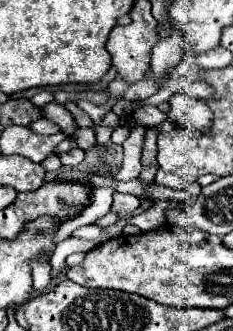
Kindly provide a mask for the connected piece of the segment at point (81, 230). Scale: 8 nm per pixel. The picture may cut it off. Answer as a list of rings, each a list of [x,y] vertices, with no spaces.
[[[90,225],[90,227],[78,227],[76,231],[72,231],[72,237],[94,239],[94,241],[98,241],[98,243],[104,243],[104,241],[106,241],[106,235],[104,235],[102,229],[96,227],[96,225]]]

